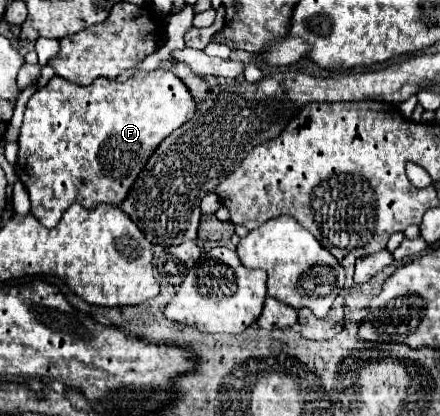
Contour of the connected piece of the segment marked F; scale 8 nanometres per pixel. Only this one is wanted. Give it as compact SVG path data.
M138 71L124 83L96 79L86 87L68 83L62 77L52 77L48 85L40 87L28 99L18 137L20 153L16 161L16 175L30 195L30 213L44 227L52 229L72 203L80 203L82 207L96 207L100 203L120 205L152 151L174 129L192 119L194 113L196 101L192 99L192 93L172 71Z

